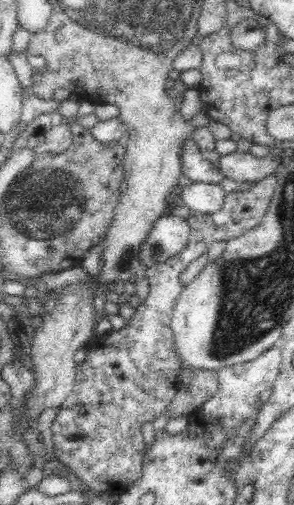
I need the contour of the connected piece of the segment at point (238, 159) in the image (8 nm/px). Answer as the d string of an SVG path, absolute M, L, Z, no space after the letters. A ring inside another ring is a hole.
M239 150L219 158L219 168L223 174L232 180L237 180L238 183L242 180L251 183L258 182L264 176L275 172L278 167L275 157L256 158L251 153L244 153Z

